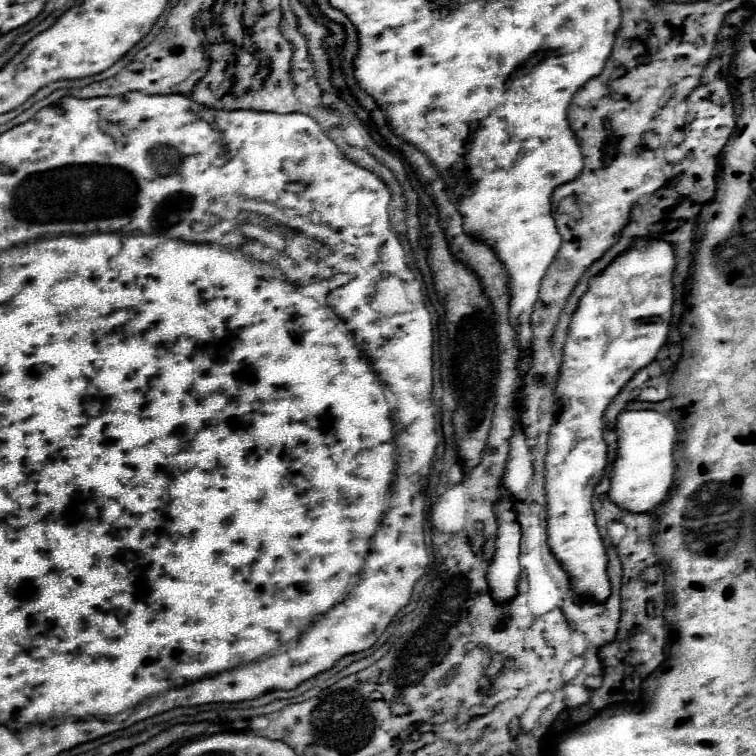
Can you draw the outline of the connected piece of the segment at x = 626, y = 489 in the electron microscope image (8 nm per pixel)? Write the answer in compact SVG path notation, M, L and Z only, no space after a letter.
M622 411L616 419L618 457L614 461L608 497L630 513L646 513L654 509L674 483L674 421L658 411Z

